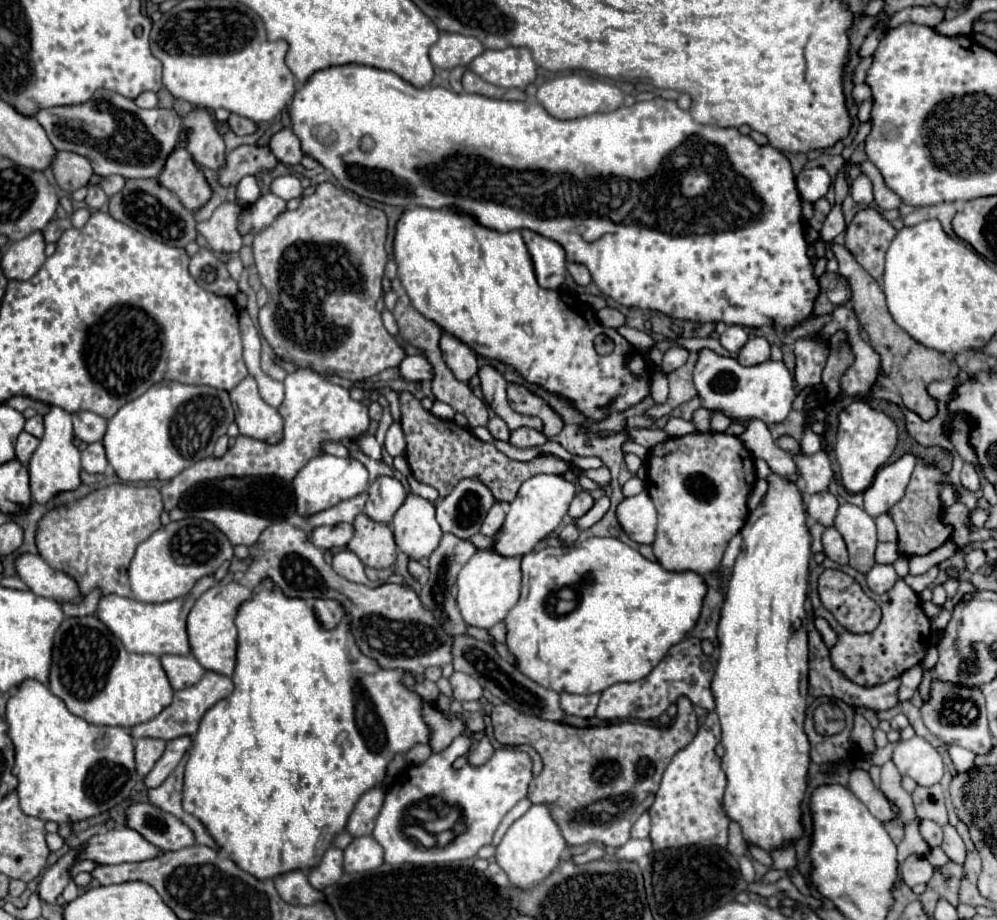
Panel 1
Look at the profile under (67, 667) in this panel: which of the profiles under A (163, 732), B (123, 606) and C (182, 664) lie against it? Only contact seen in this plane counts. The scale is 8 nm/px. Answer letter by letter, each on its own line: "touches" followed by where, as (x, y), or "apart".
A: touches (155, 716)
B: touches (121, 640)
C: touches (166, 675)

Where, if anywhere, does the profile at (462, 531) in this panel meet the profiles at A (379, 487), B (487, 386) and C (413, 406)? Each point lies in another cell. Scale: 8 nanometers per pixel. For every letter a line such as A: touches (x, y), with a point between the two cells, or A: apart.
A: apart
B: apart
C: touches (472, 479)

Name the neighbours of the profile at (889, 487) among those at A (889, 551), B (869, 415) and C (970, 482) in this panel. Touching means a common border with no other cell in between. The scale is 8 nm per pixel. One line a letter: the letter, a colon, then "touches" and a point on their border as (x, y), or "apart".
A: apart
B: touches (875, 474)
C: apart

